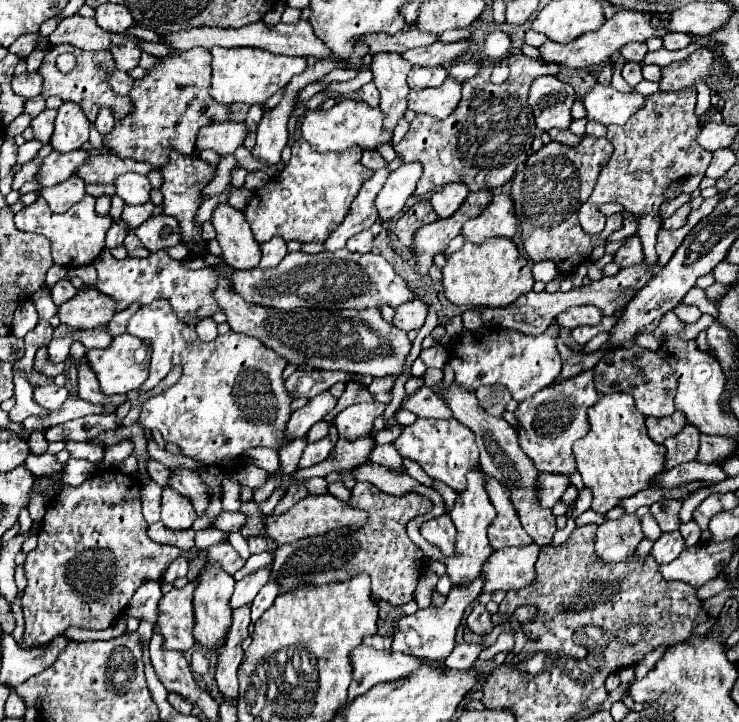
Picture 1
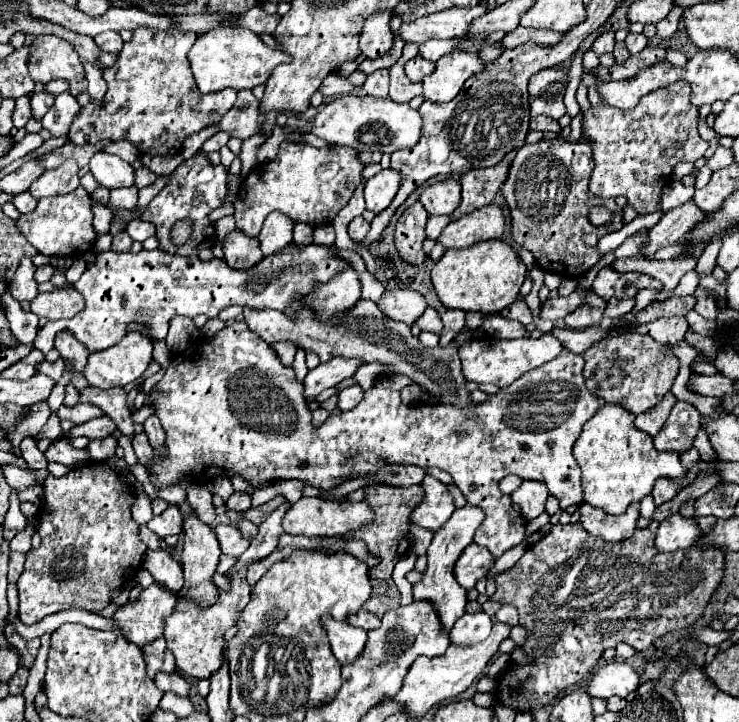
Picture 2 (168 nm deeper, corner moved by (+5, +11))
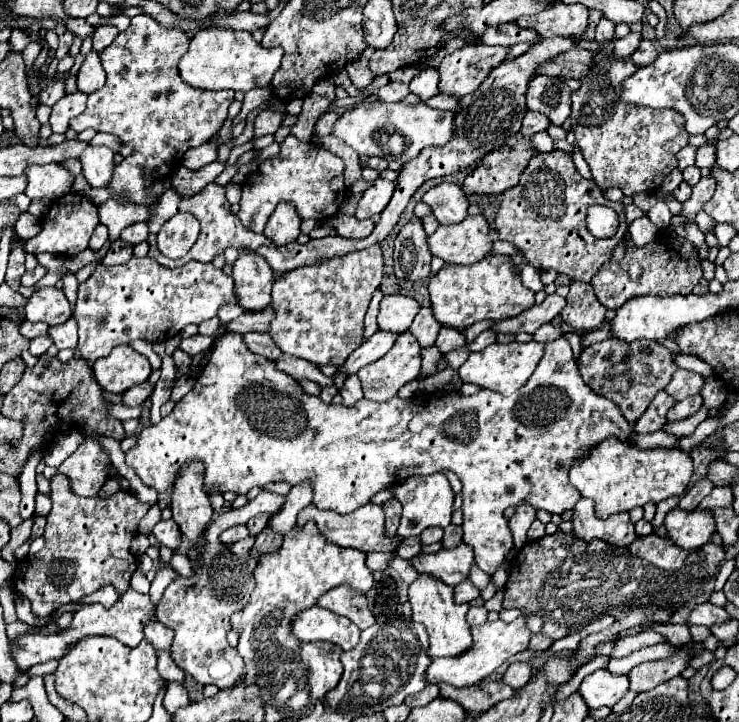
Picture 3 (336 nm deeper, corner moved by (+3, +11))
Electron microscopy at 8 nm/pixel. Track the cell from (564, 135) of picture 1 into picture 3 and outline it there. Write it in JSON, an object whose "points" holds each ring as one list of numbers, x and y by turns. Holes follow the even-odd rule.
{"points":[[528,111,528,113,524,115,524,119,522,119,522,129,520,129,520,133,526,135,526,137,530,137,532,133,536,133,536,131,546,131,548,127,550,127,550,119,548,119,546,115]]}

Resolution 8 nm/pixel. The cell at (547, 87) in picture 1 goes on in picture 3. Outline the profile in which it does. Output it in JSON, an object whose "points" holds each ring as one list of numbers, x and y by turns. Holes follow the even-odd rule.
{"points":[[536,75,526,93,526,105,530,111,544,113,554,125,562,125,570,115,570,87,560,77]]}

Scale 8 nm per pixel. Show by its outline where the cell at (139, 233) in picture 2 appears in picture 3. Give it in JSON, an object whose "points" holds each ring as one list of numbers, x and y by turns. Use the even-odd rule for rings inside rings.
{"points":[[142,221,142,223,132,223,132,225,128,225,124,231,122,231,122,235,120,235,120,239,124,239,126,243,132,243,132,245,138,245,138,243,142,243,142,241,146,241,148,239,148,225]]}

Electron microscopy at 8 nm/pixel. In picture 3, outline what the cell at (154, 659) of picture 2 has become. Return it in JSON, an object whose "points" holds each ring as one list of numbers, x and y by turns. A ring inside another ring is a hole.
{"points":[[154,621,150,625,146,625,144,629,146,639,152,643,154,651,170,651,170,641,172,641,172,631,168,627,164,627,160,621]]}

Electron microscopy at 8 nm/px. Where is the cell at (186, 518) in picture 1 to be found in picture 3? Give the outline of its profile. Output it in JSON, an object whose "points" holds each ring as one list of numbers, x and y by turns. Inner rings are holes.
{"points":[[174,519,158,521,158,523,154,525,152,533,154,533,154,537,156,537,162,545,166,545,166,547,170,547,170,549,176,549,176,547,180,545,182,533,180,533,178,525,174,525]]}

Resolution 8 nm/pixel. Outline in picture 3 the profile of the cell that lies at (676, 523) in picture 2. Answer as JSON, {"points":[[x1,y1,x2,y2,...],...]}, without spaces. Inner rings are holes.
{"points":[[680,507,672,509,666,515,664,527,668,531,668,539,674,541,680,549,698,549,710,541,716,531,714,517,702,509,682,511]]}

